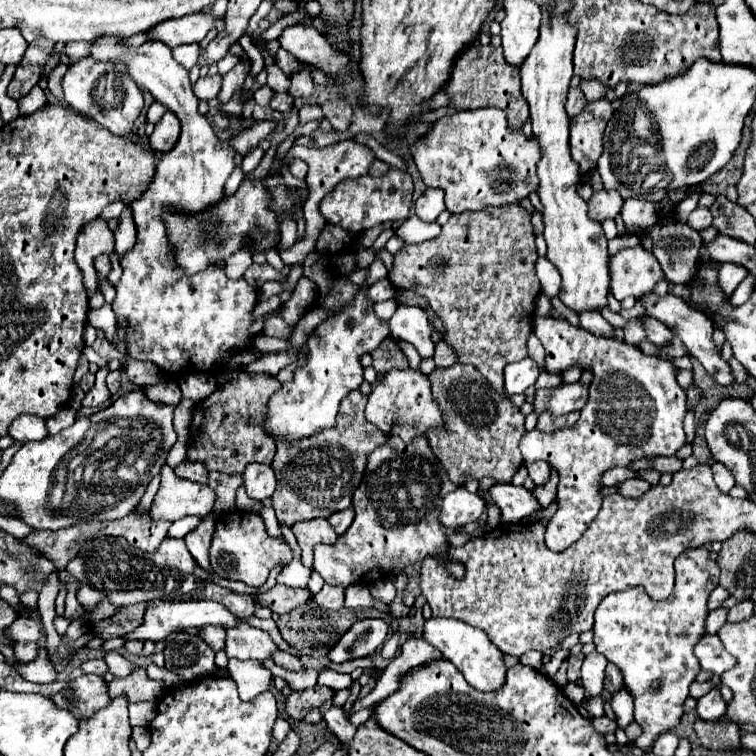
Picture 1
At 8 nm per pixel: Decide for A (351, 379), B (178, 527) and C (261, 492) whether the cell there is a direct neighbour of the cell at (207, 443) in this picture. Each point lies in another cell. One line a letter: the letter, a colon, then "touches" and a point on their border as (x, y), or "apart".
A: touches (266, 416)
B: apart
C: touches (255, 462)

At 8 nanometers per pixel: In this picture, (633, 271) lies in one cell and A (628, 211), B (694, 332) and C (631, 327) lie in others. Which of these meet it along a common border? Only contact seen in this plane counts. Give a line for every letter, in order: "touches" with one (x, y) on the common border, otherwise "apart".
A: touches (644, 248)
B: touches (645, 294)
C: apart

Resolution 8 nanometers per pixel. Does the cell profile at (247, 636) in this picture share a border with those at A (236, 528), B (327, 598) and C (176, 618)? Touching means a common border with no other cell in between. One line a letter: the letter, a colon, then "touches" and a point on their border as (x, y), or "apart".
A: apart
B: apart
C: touches (230, 625)

